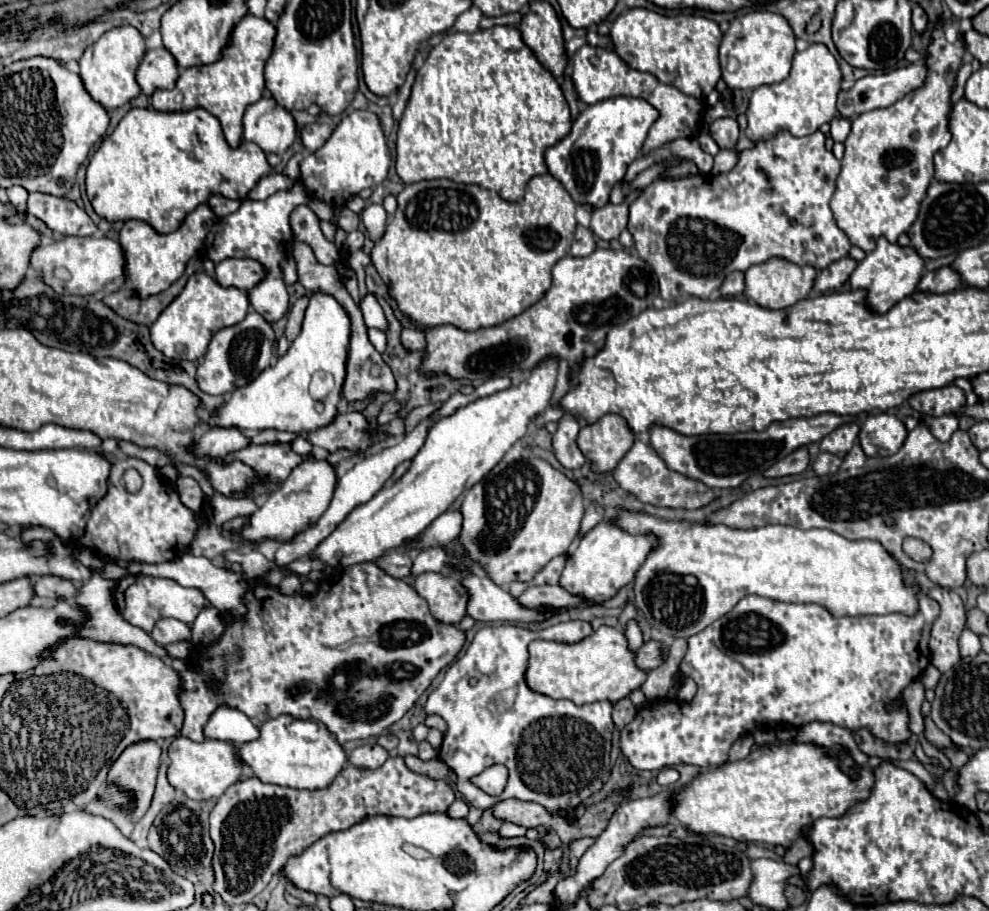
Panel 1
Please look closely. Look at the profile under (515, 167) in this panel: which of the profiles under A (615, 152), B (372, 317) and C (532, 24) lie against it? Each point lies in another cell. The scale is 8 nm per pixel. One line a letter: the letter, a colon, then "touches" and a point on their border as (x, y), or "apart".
A: touches (554, 144)
B: apart
C: touches (536, 56)

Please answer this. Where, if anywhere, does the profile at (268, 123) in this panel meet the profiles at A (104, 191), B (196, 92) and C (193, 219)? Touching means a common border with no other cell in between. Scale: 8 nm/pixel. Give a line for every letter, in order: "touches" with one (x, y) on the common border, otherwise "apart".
A: touches (257, 145)
B: touches (243, 115)
C: apart

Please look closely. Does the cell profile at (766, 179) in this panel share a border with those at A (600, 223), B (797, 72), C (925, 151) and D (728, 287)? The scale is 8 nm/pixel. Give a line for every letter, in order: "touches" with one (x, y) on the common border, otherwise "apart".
A: touches (629, 205)
B: touches (789, 132)
C: touches (831, 209)
D: touches (727, 275)

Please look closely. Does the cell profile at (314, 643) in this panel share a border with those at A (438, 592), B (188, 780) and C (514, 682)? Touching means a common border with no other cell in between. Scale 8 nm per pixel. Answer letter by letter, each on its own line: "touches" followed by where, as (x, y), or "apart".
A: touches (429, 609)
B: touches (191, 738)
C: touches (453, 659)

